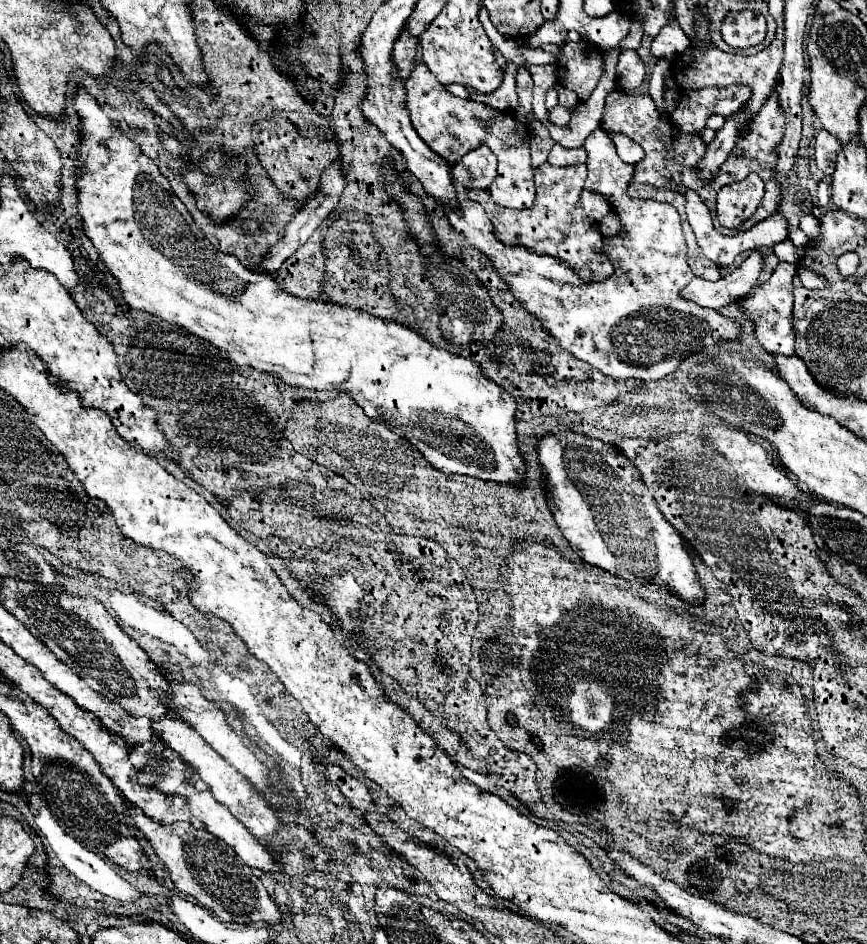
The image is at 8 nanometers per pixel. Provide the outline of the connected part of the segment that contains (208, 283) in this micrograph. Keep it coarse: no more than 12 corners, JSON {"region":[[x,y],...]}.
{"region":[[82,86],[78,214],[130,308],[290,386],[398,408],[512,486],[516,400],[394,320],[218,252]]}

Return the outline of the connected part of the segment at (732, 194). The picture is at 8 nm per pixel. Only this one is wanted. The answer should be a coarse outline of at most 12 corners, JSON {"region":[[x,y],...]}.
{"region":[[758,174],[718,192],[718,220],[738,228],[758,208],[764,182]]}

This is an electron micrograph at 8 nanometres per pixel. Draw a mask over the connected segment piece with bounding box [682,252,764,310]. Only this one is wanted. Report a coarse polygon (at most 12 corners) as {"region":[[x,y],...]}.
{"region":[[752,252],[718,282],[690,280],[682,298],[720,310],[752,290],[764,266]]}

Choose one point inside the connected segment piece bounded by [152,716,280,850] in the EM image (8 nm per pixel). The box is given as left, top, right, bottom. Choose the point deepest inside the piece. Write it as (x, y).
(233, 790)

